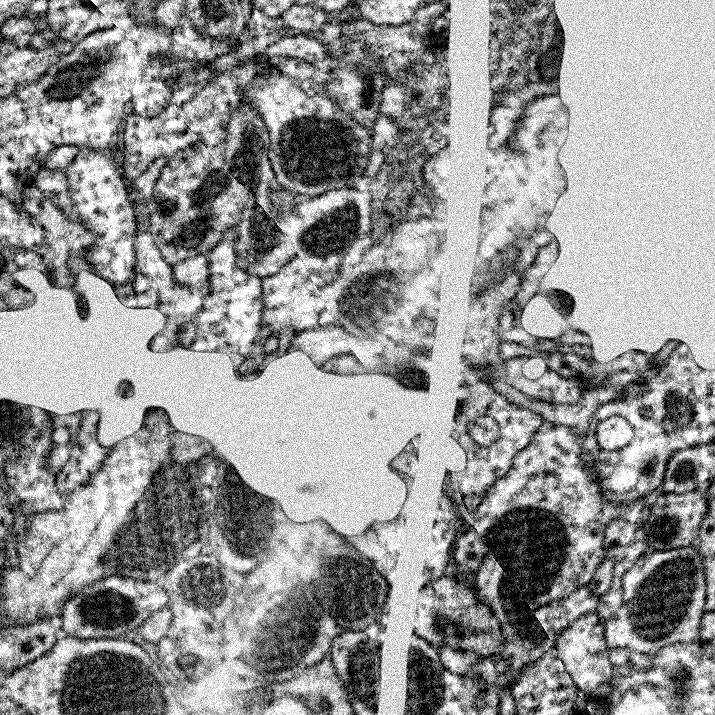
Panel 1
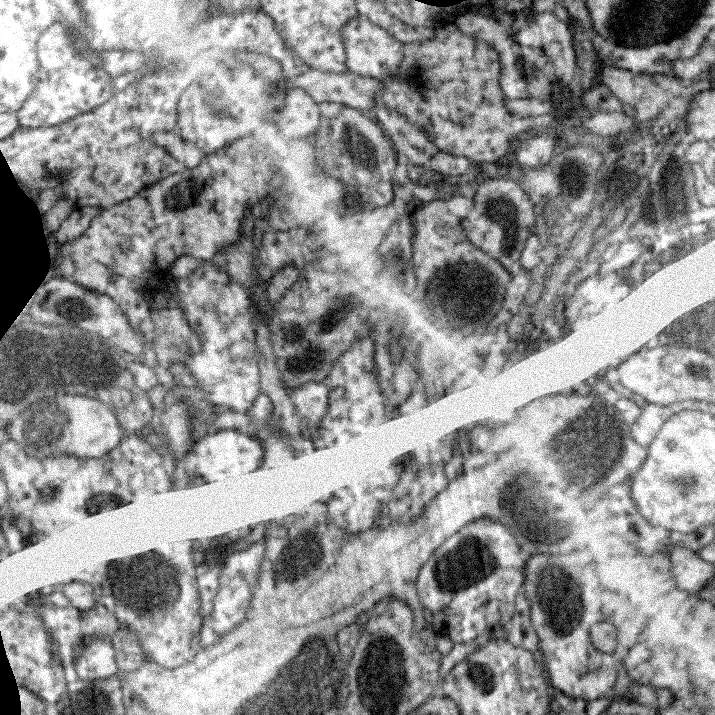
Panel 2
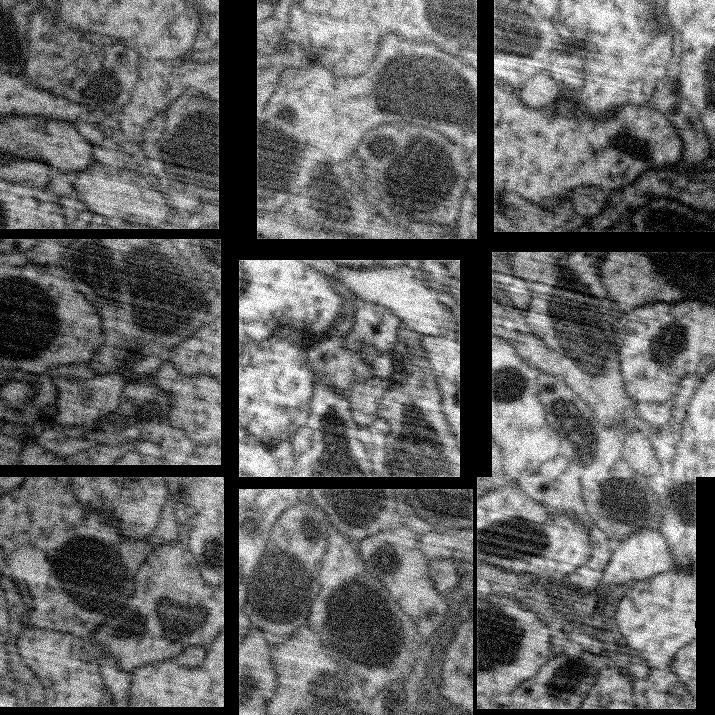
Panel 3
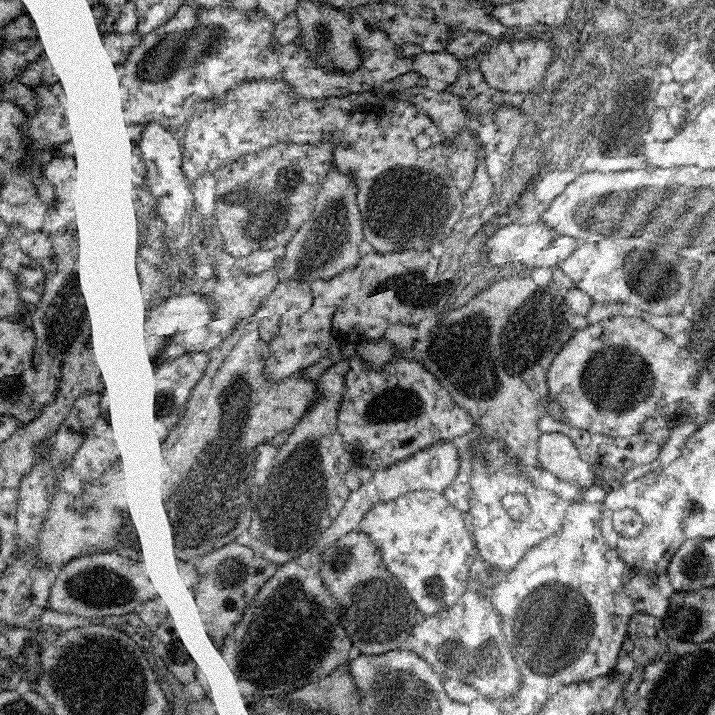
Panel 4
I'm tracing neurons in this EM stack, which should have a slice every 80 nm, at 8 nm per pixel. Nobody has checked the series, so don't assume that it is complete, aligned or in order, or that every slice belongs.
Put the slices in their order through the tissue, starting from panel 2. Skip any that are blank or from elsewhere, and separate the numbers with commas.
2, 1, 4, 3

